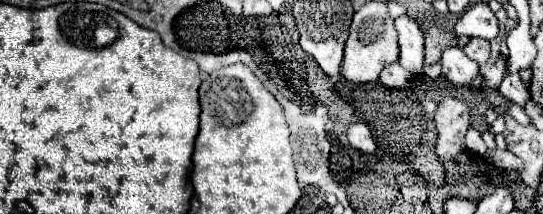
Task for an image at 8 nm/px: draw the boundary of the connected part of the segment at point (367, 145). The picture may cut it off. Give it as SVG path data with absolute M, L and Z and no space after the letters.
M363 122L351 123L347 127L347 139L349 139L349 145L363 151L363 153L375 153L375 139L369 131L369 127Z

